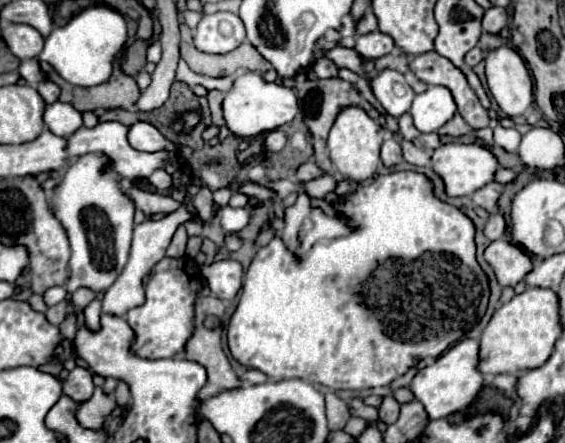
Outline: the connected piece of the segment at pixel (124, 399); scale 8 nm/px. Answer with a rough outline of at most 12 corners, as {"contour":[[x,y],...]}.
{"contour":[[118,381],[116,403],[128,405],[132,399],[130,387],[124,381]]}

